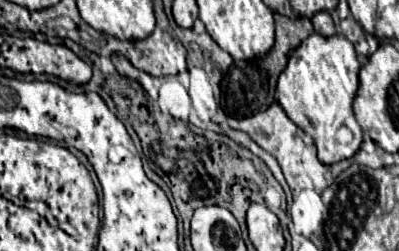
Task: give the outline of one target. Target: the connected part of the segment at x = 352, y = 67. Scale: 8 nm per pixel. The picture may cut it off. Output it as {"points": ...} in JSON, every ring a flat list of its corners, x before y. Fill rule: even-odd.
{"points":[[311,34,295,50,291,50,287,66,279,74,275,98,285,110,285,114,315,140,319,160,323,164,333,164,353,156,361,144,361,128,351,108,353,96,359,86,357,72,359,72,357,54,353,44,345,36],[341,126,347,126,353,132,353,140,349,144,341,144,335,138]]}

